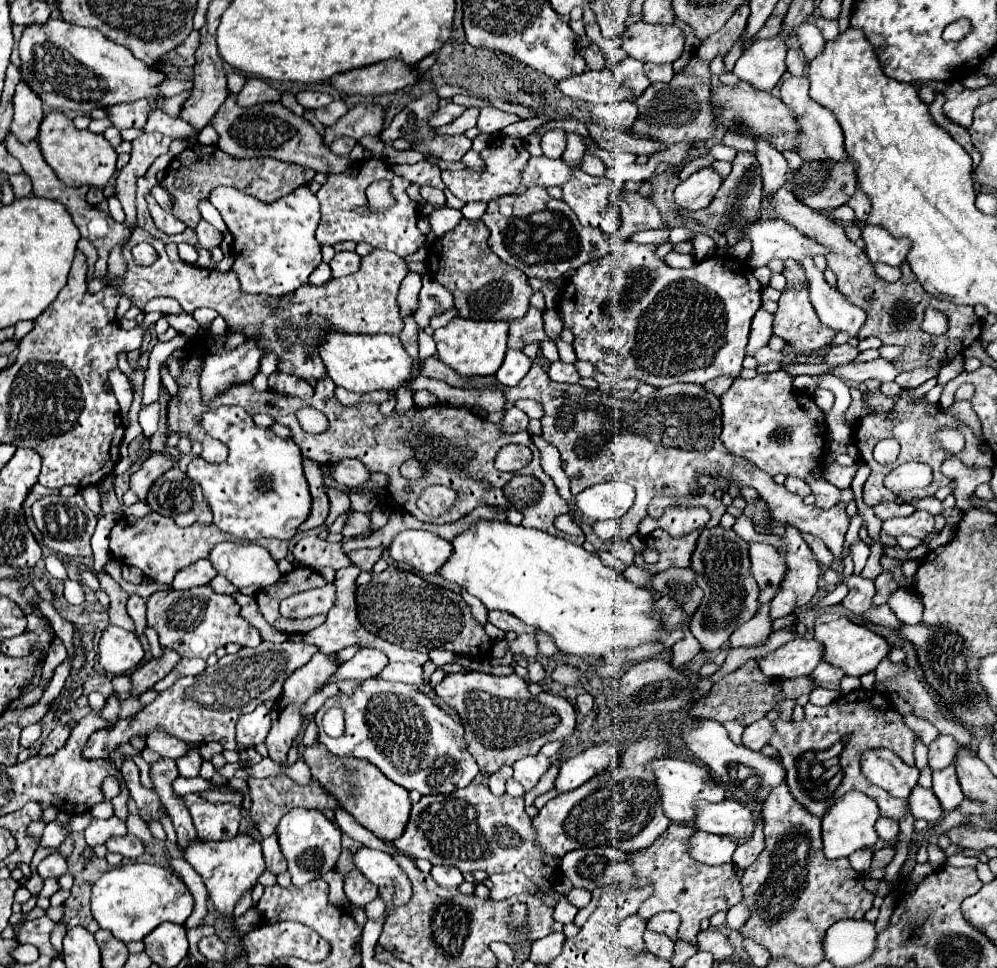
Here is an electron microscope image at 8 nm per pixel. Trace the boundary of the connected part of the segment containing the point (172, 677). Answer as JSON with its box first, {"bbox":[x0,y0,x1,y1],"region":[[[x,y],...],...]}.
{"bbox":[153,658,205,692],"region":[[[183,658],[179,664],[177,664],[177,668],[173,668],[163,680],[159,680],[155,686],[153,686],[153,690],[155,692],[161,692],[161,690],[165,690],[165,688],[169,688],[177,678],[181,678],[181,676],[197,676],[197,674],[201,674],[203,670],[205,670],[205,660],[189,660],[189,658]]]}

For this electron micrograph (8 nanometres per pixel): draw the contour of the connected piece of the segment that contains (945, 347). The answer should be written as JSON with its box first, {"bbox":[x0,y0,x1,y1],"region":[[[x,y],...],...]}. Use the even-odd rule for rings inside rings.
{"bbox":[759,188,981,370],"region":[[[779,188],[777,192],[773,192],[771,198],[763,198],[761,208],[759,208],[759,218],[767,220],[767,218],[781,218],[787,224],[791,224],[793,228],[805,232],[805,236],[809,236],[811,240],[817,240],[817,244],[829,248],[829,256],[827,258],[827,266],[835,272],[837,276],[837,288],[857,306],[861,306],[867,312],[867,320],[861,326],[859,332],[859,340],[875,336],[879,338],[883,344],[895,344],[895,346],[905,346],[907,352],[901,358],[901,366],[903,370],[913,370],[917,366],[925,366],[929,358],[935,358],[939,362],[949,362],[955,354],[959,354],[961,350],[965,350],[981,332],[981,320],[973,314],[973,306],[957,306],[953,302],[945,302],[945,300],[937,300],[933,296],[929,296],[919,280],[913,276],[911,268],[907,264],[901,264],[901,278],[897,282],[885,282],[883,278],[879,278],[873,270],[873,264],[869,260],[869,256],[857,248],[847,236],[841,224],[833,222],[829,216],[819,214],[817,210],[807,208],[805,204],[801,204],[791,192],[789,188]],[[927,308],[937,308],[939,312],[943,312],[949,318],[949,328],[945,334],[941,336],[933,336],[921,330],[921,322],[923,322],[923,314]]]}

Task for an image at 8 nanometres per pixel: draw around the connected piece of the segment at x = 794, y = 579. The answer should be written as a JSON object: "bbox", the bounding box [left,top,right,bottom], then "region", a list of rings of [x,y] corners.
{"bbox":[769,526,821,620],"region":[[[787,526],[785,540],[787,540],[787,544],[779,546],[777,550],[779,550],[781,554],[785,554],[785,562],[787,562],[787,566],[789,566],[789,572],[787,572],[783,584],[781,584],[781,590],[779,590],[777,596],[771,600],[771,612],[769,612],[769,618],[771,618],[771,620],[783,618],[783,616],[795,612],[797,608],[807,606],[807,604],[813,600],[813,596],[815,596],[815,592],[817,592],[819,578],[821,578],[819,562],[815,560],[811,548],[809,548],[809,546],[805,544],[805,540],[801,538],[801,532],[799,532],[797,528],[793,528],[793,526]]]}

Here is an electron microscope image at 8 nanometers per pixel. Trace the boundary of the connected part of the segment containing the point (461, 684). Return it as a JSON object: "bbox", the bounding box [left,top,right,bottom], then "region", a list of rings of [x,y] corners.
{"bbox":[435,672,577,774],"region":[[[467,672],[445,676],[435,686],[435,692],[453,708],[465,728],[465,742],[469,754],[477,760],[483,774],[495,774],[503,766],[513,766],[519,758],[535,756],[541,746],[553,740],[567,740],[573,736],[577,716],[573,706],[549,692],[533,696],[523,678],[517,674],[495,676],[485,672]]]}

